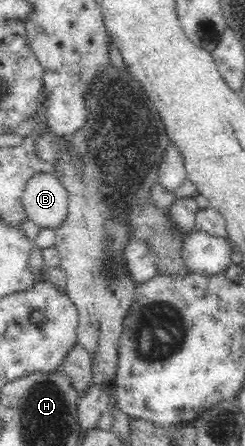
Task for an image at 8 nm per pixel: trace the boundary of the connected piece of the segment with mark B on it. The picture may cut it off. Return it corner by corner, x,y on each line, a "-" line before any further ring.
55,172
34,175
21,197
27,217
40,229
58,230
68,216
68,194

